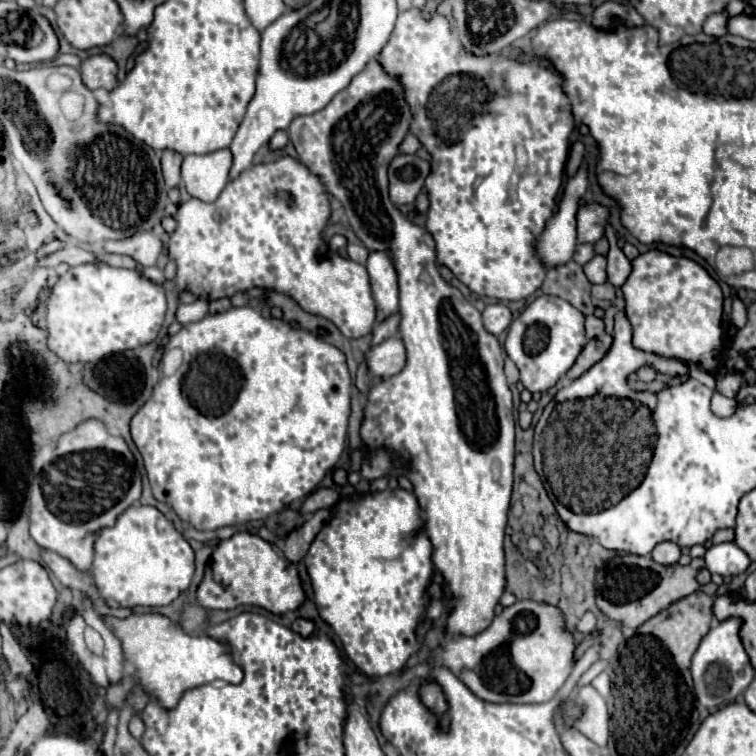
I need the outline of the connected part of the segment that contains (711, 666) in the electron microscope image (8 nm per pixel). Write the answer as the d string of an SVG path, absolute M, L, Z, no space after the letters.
M727 618L723 622L715 620L711 624L711 630L703 636L699 648L693 654L691 674L695 684L695 696L707 708L719 708L723 704L729 704L755 678L755 670L739 638L739 630L741 630L741 618Z

